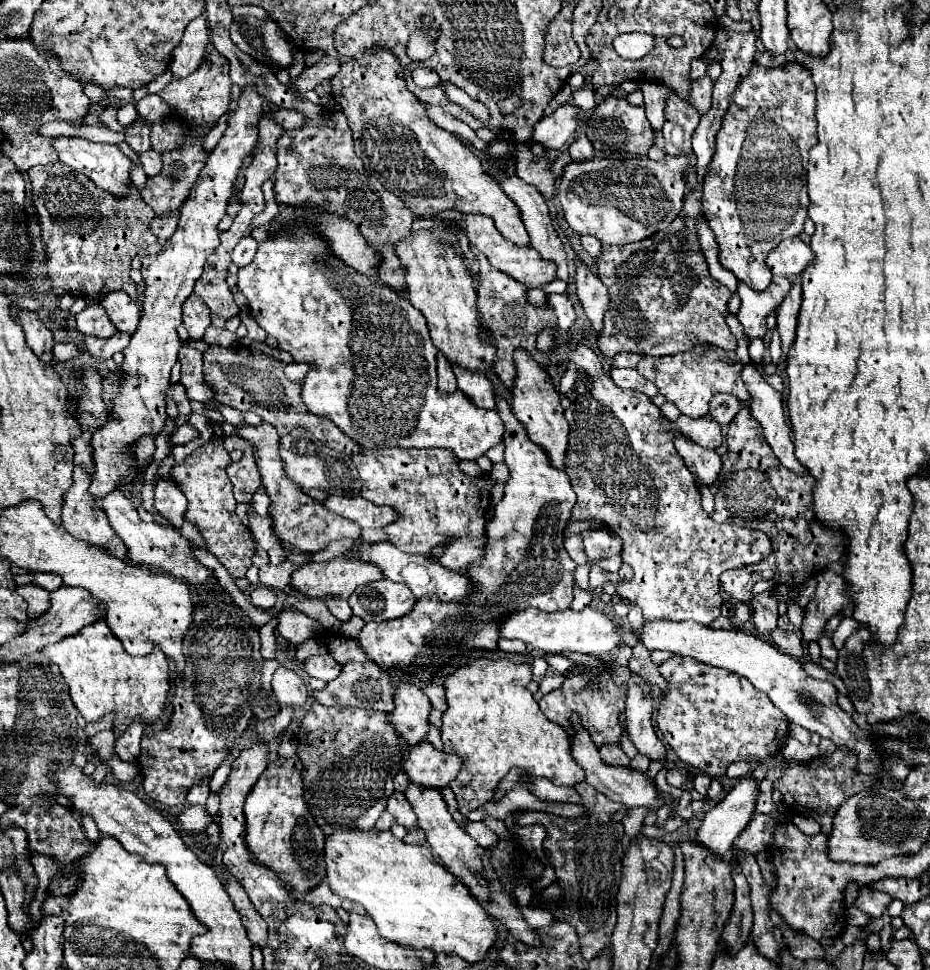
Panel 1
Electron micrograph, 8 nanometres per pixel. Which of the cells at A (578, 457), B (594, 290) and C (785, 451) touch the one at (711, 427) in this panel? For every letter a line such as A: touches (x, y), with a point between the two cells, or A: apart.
A: touches (669, 430)
B: apart
C: apart

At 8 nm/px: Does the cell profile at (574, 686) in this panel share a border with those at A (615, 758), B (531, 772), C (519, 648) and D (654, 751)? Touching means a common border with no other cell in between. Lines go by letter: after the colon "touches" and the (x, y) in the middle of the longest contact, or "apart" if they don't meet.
A: touches (609, 744)
B: touches (551, 720)
C: apart
D: touches (625, 698)

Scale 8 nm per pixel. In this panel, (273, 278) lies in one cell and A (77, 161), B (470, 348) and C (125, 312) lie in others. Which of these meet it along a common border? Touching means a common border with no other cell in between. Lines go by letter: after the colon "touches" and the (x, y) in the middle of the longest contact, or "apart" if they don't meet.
A: apart
B: touches (425, 321)
C: apart

